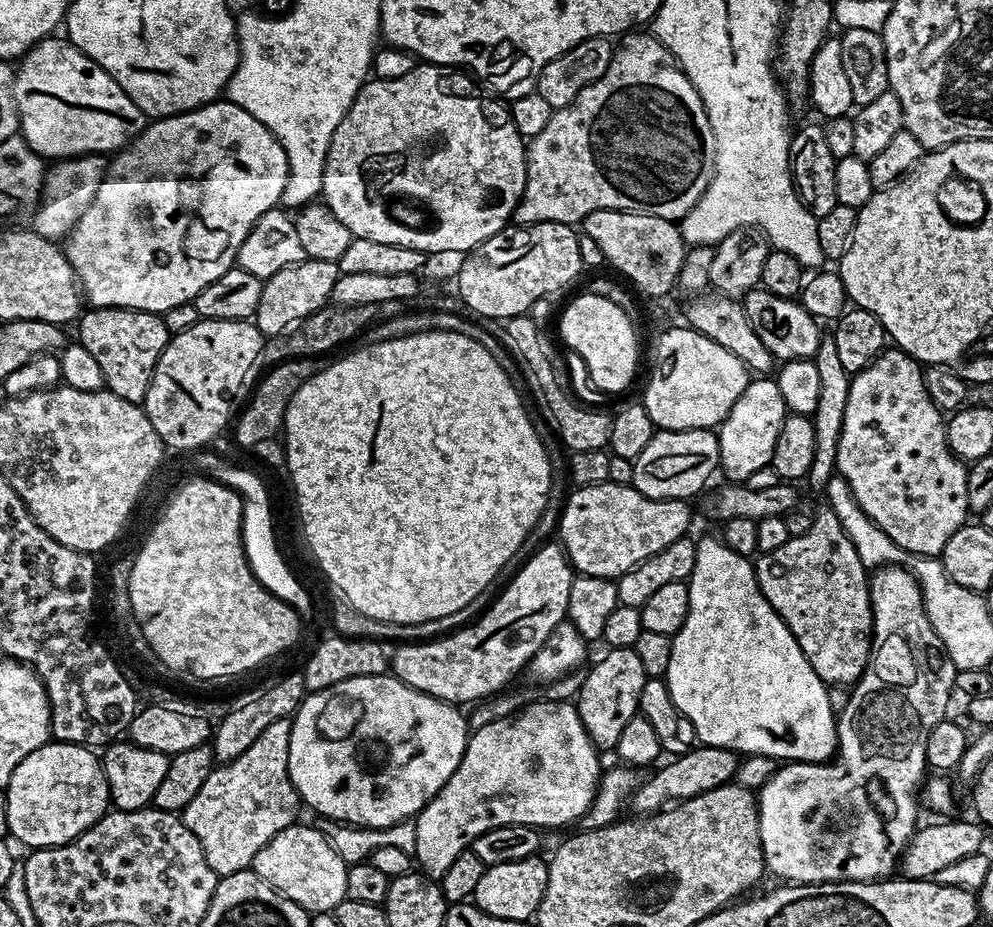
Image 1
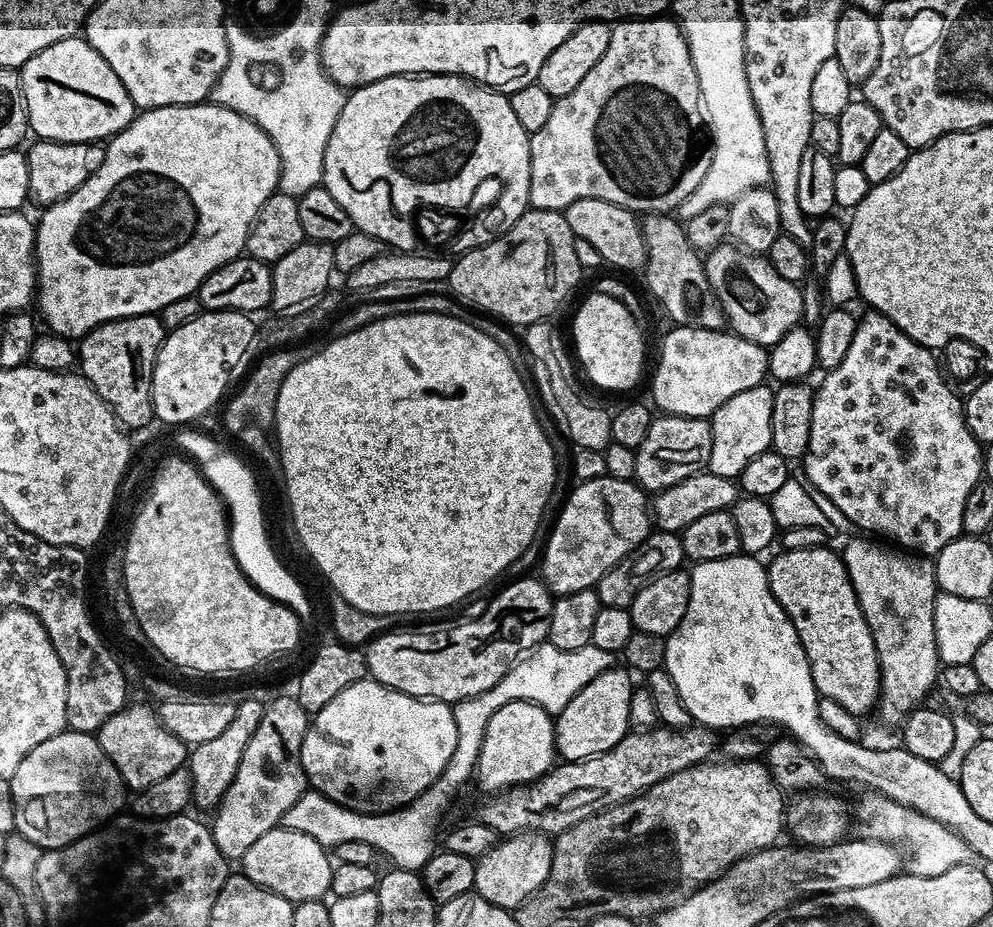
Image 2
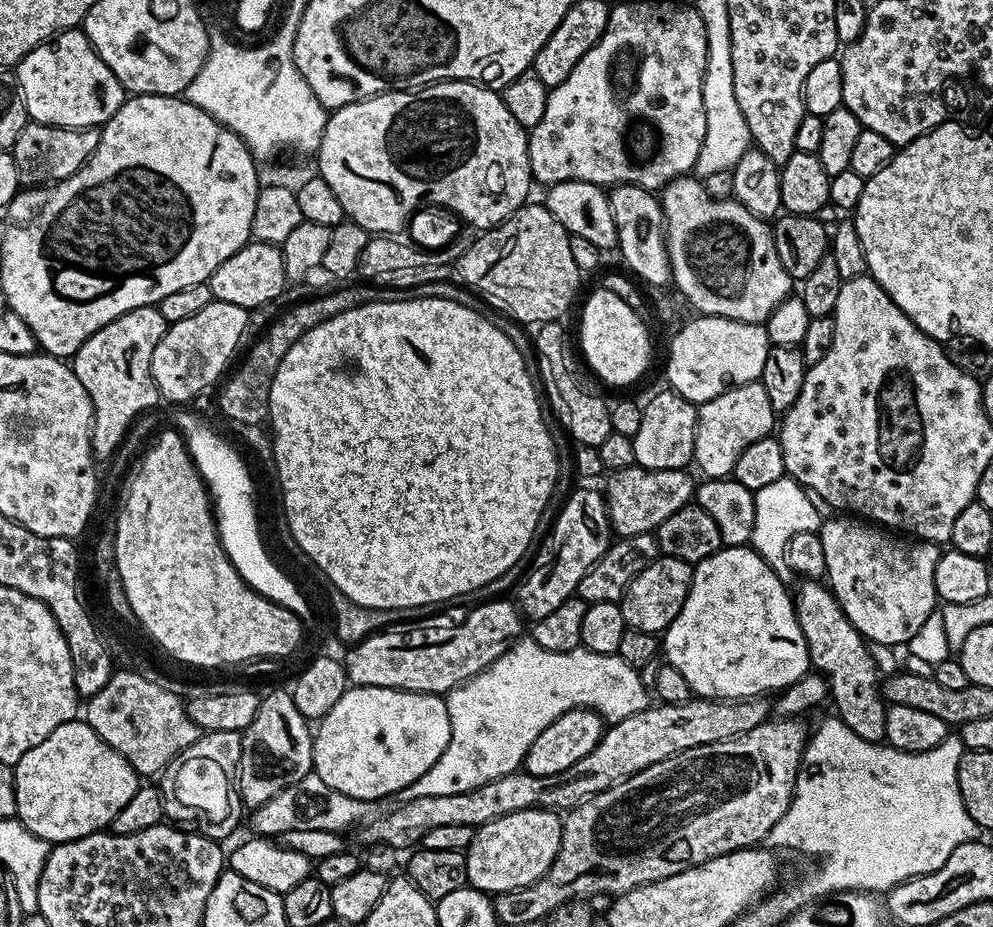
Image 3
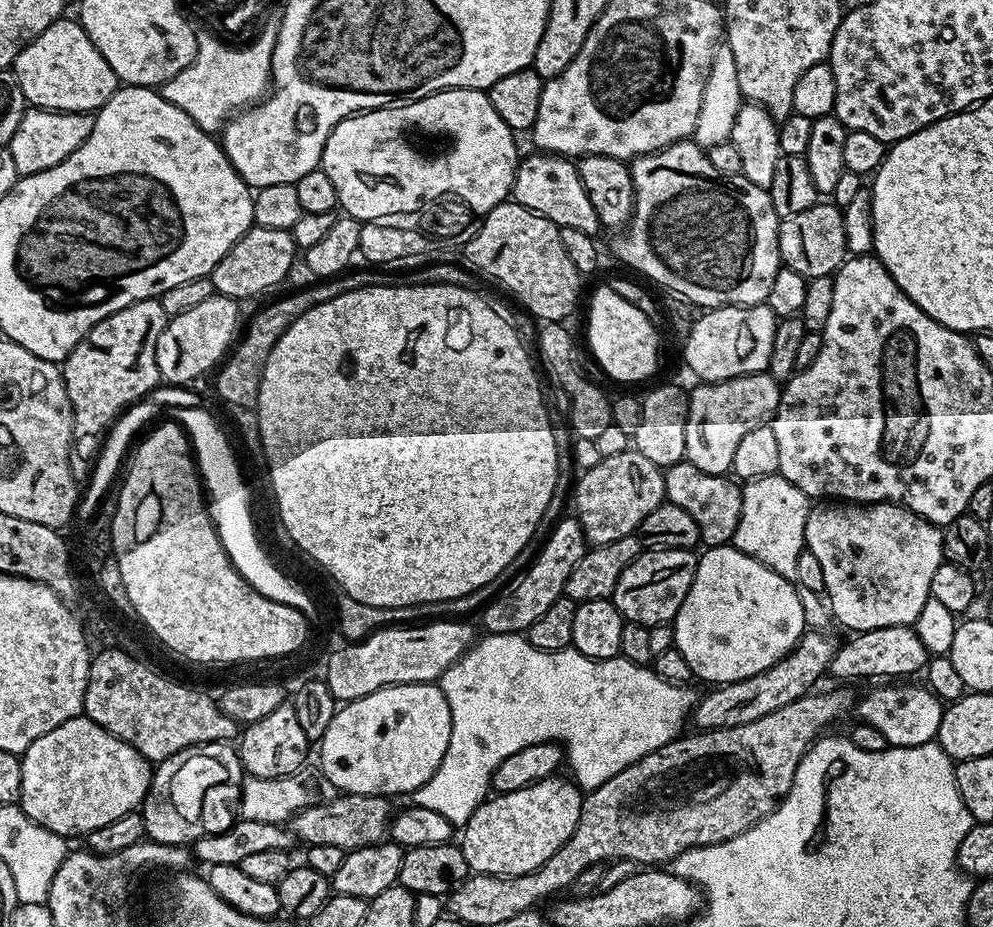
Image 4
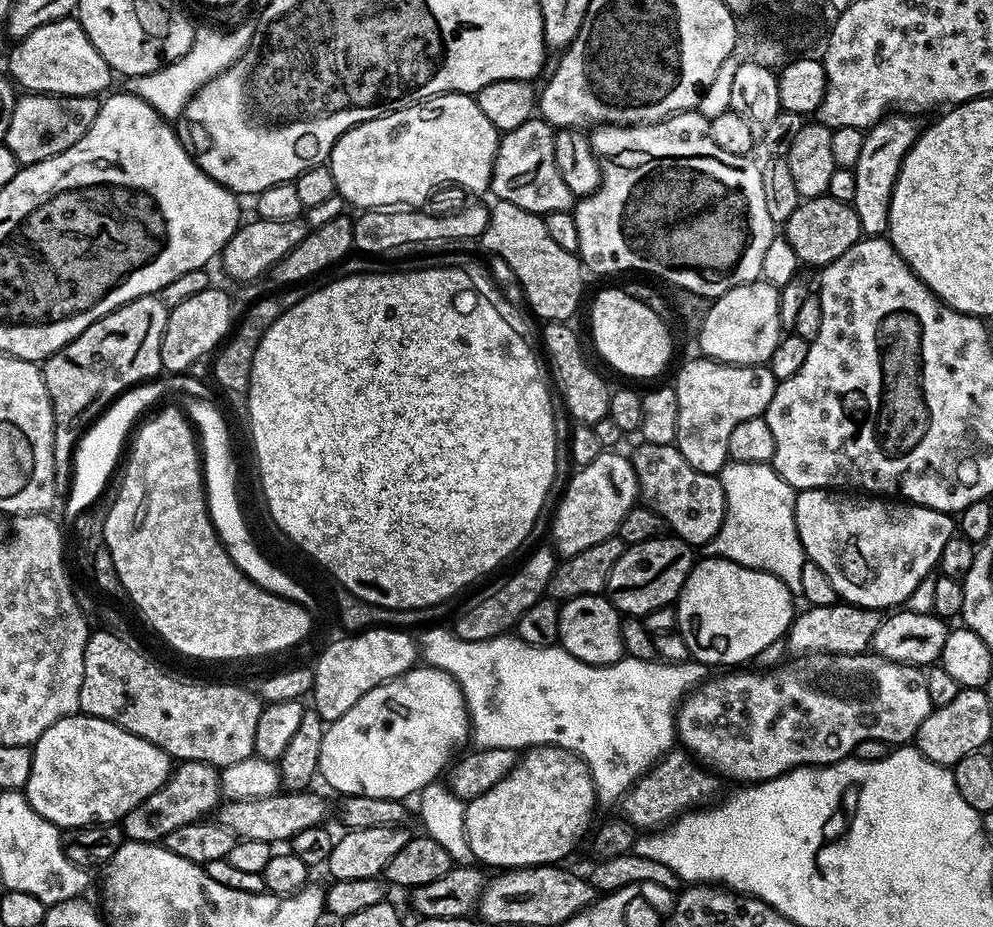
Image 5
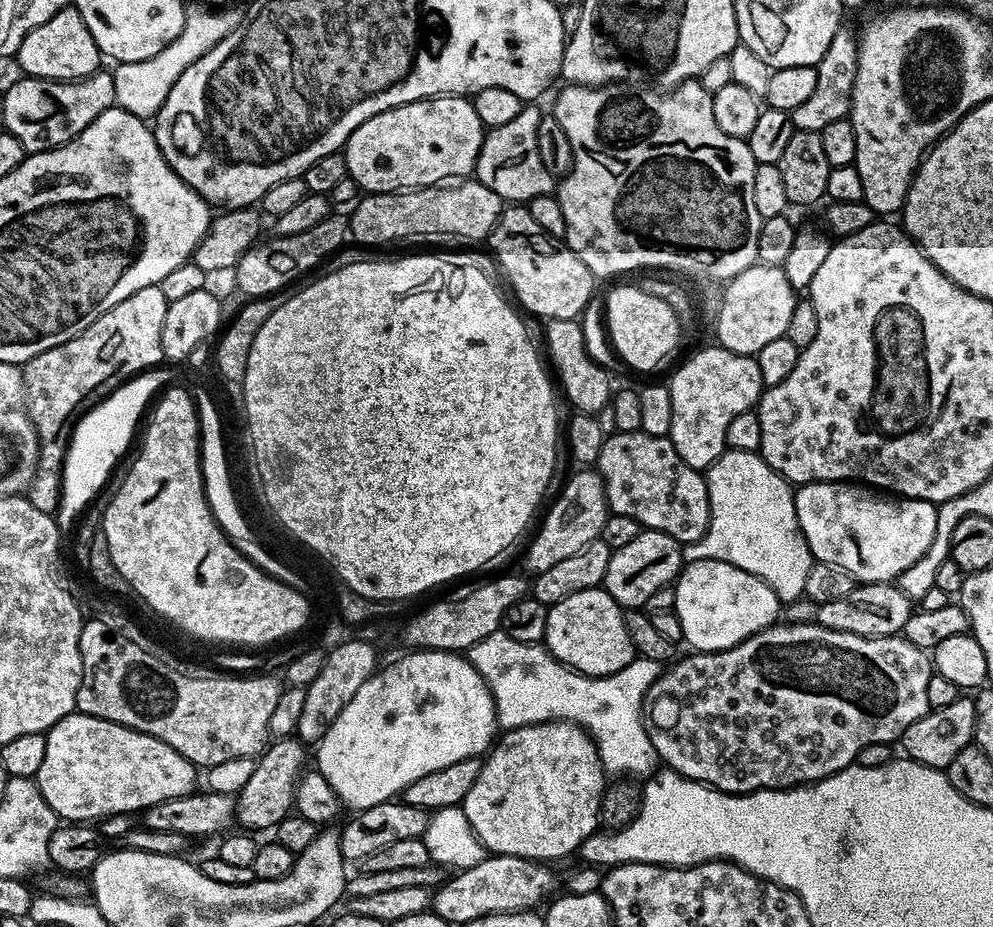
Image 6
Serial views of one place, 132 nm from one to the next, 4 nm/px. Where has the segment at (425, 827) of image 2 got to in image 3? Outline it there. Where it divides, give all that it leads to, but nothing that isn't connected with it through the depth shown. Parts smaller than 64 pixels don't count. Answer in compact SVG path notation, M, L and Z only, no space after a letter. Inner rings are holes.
M521 638L513 644L509 652L502 654L502 658L486 666L486 670L471 676L467 682L447 693L450 742L446 750L442 750L438 762L434 762L434 766L430 766L430 770L426 770L422 778L415 780L406 789L407 799L417 800L438 794L462 794L466 790L486 786L486 782L494 782L494 778L502 778L502 774L517 771L523 765L524 756L538 734L542 734L542 730L546 730L550 722L572 708L593 708L605 721L615 722L650 707L648 696L650 690L642 682L639 671L622 662L618 655L598 654L583 646L569 652L542 650L542 646L538 646L538 642L531 638ZM309 774L286 786L286 790L274 794L270 802L262 802L262 806L251 809L250 815L252 828L256 831L253 833L257 837L283 838L290 830L330 830L343 833L344 828L350 827L351 824L359 825L365 819L364 808L365 801L338 794L338 790L326 786L322 778Z

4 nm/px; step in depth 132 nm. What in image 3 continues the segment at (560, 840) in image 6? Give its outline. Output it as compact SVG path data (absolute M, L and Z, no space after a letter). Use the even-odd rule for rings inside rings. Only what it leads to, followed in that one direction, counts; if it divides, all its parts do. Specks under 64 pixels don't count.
M527 808L514 814L506 814L494 822L486 822L473 831L472 840L464 852L468 884L479 892L489 894L512 892L515 888L530 886L538 878L542 878L542 874L546 874L546 870L554 862L560 849L563 829L561 817L550 808Z

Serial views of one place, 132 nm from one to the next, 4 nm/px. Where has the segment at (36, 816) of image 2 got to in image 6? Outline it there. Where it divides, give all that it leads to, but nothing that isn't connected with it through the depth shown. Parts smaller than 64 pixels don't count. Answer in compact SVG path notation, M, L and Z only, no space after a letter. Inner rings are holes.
M75 711L48 729L46 735L46 758L42 758L42 770L38 770L34 781L40 788L42 798L61 821L99 822L105 816L136 814L158 802L182 798L197 791L197 765L178 754L178 750L166 746L166 742L145 732Z

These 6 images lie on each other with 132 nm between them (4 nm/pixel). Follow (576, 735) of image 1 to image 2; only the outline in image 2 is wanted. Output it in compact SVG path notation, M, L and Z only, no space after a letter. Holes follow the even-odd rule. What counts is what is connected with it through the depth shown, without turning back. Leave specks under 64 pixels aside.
M525 700L506 702L486 722L486 734L482 738L482 750L474 773L475 783L480 783L481 793L500 792L516 784L529 784L547 774L557 763L556 726L553 713L542 706Z

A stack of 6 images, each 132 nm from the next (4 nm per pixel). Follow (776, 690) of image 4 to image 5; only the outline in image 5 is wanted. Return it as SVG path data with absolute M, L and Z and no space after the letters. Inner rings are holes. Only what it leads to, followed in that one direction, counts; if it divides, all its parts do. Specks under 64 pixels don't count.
M837 602L832 605L805 607L805 612L795 617L786 633L786 645L796 658L803 658L817 652L837 652L838 654L854 654L868 652L874 632L878 630L882 619L875 608L860 608L856 604Z

